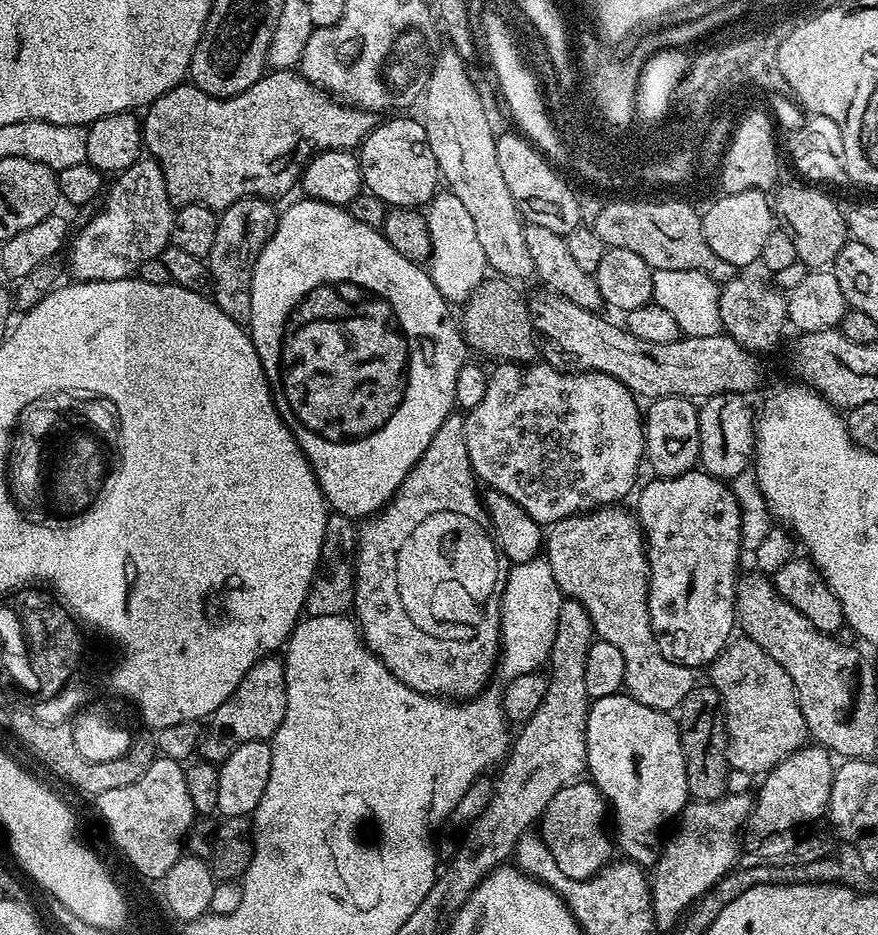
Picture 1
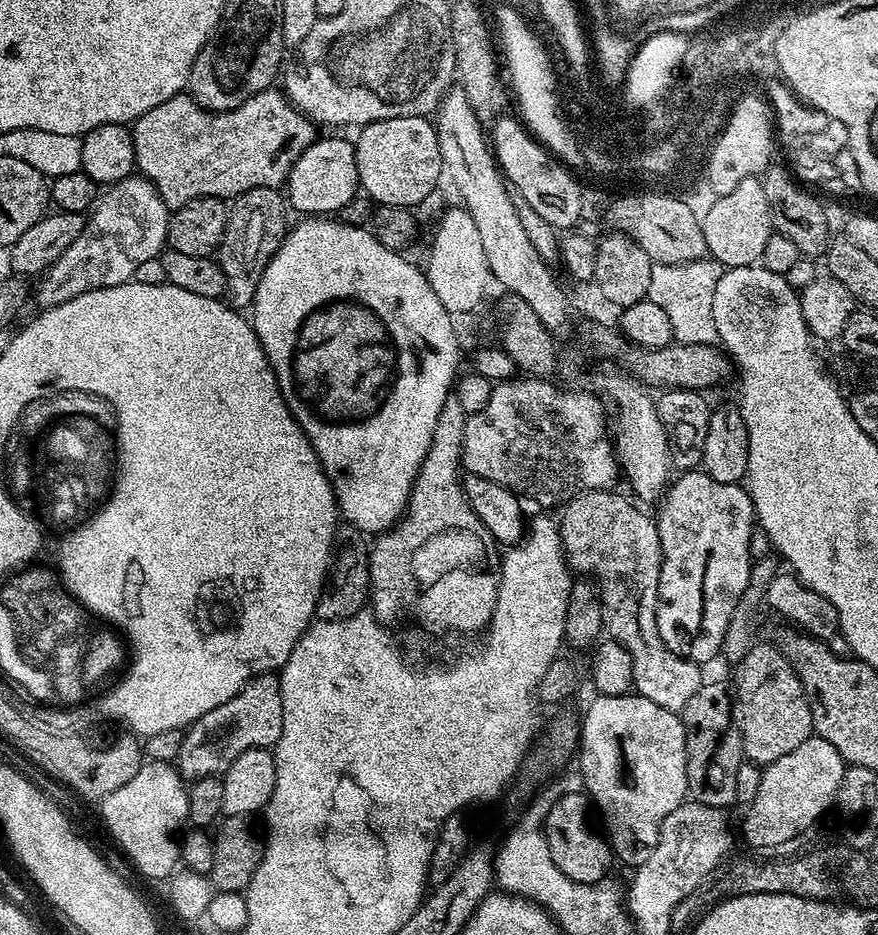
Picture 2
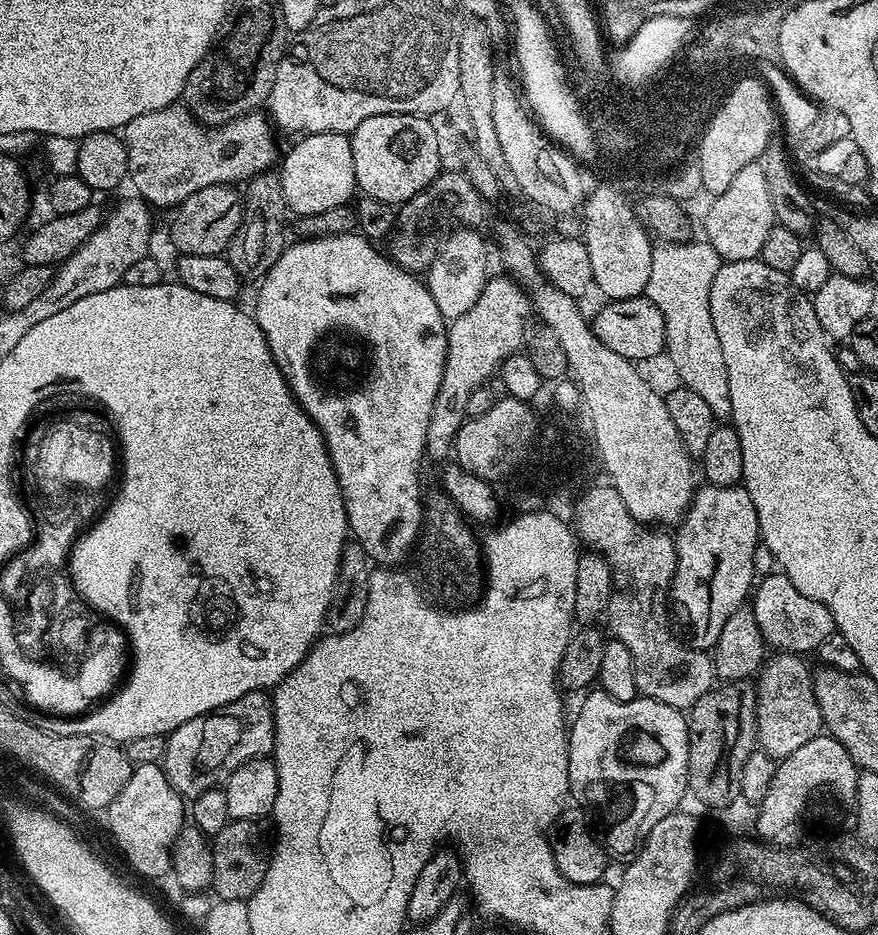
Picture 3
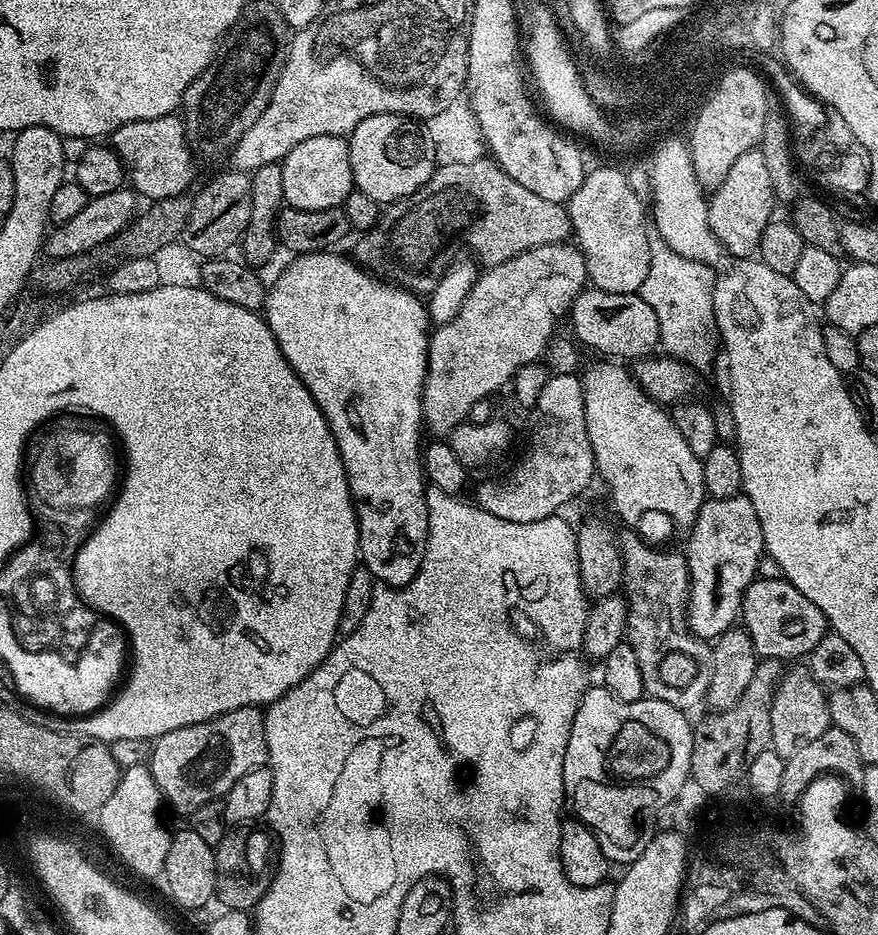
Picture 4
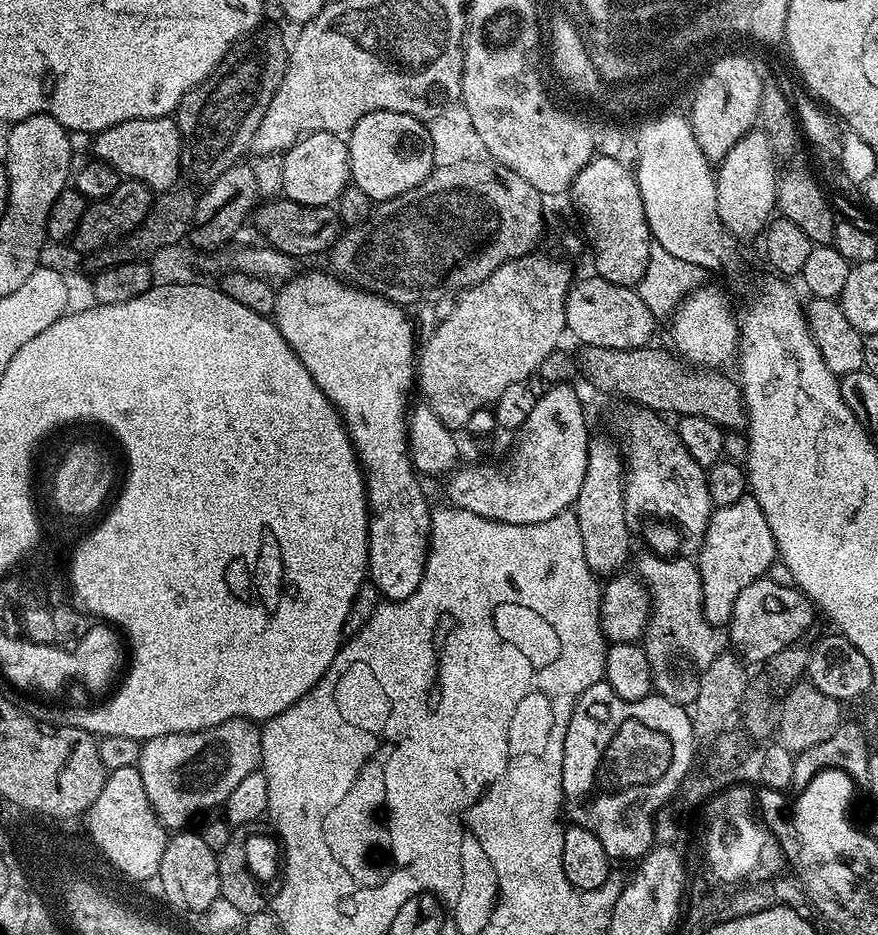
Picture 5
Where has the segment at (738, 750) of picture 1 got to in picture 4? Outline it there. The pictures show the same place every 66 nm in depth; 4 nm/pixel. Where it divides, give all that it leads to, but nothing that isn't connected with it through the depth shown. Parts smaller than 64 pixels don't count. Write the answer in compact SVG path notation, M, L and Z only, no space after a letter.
M807 667L792 668L780 680L776 693L772 696L772 709L767 709L770 718L771 747L781 756L793 756L806 742L814 742L814 738L822 738L826 730L833 727L828 709L828 696L822 685L812 676Z

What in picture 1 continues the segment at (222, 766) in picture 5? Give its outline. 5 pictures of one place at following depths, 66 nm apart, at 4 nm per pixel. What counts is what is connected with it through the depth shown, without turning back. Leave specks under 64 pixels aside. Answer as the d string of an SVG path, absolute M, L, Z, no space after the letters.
M279 655L263 656L242 678L242 682L218 706L206 724L206 731L198 745L198 752L209 762L219 762L228 757L234 749L242 746L242 742L251 740L271 741L272 736L282 726L282 718L286 714L286 670L284 661Z

